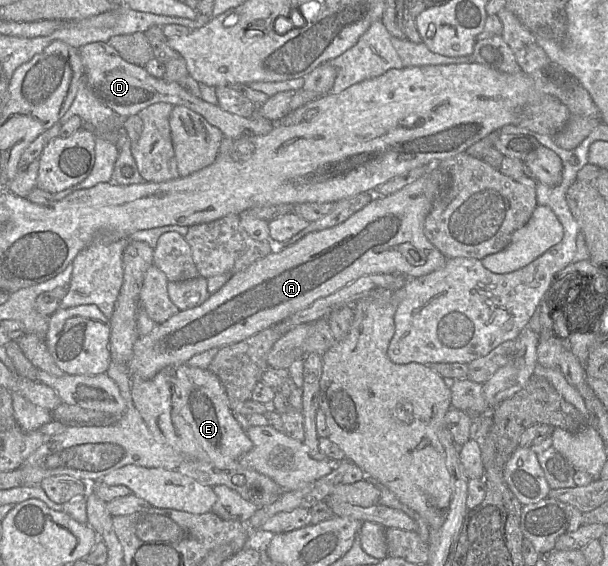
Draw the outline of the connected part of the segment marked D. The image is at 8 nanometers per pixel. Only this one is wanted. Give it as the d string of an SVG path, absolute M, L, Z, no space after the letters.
M92 42L78 49L86 84L90 92L105 106L123 118L138 114L144 108L160 102L172 106L184 106L205 118L212 126L218 128L224 137L237 140L243 136L250 123L244 118L222 110L218 105L208 103L188 93L178 82L151 76L144 67L125 61L107 42Z

